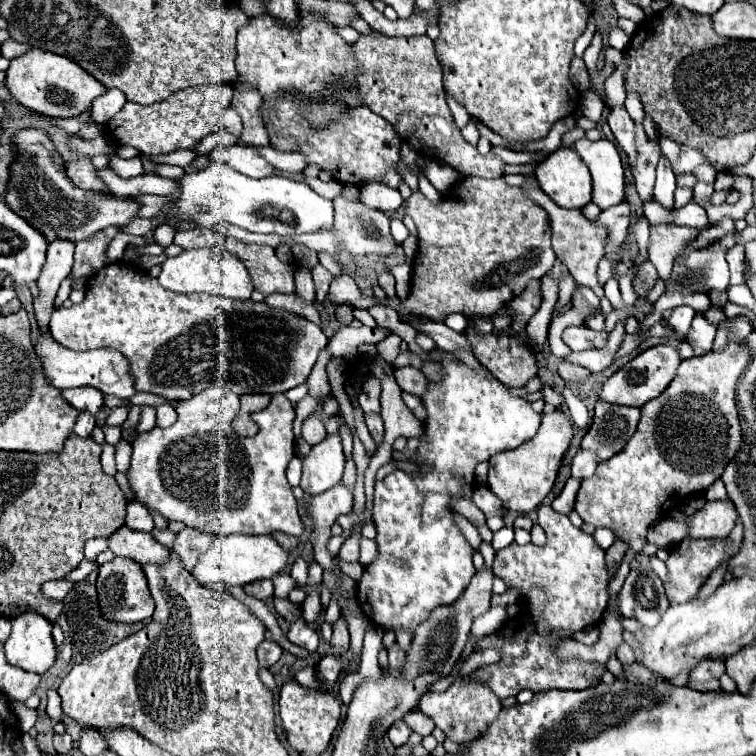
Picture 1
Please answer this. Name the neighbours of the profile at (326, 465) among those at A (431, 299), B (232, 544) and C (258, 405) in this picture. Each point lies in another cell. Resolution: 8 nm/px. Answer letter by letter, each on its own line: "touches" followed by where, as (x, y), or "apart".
A: apart
B: apart
C: apart

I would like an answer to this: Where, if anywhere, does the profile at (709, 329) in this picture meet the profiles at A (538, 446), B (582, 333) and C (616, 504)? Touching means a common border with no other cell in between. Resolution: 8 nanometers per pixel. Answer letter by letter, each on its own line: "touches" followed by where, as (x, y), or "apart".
A: apart
B: apart
C: touches (704, 353)

